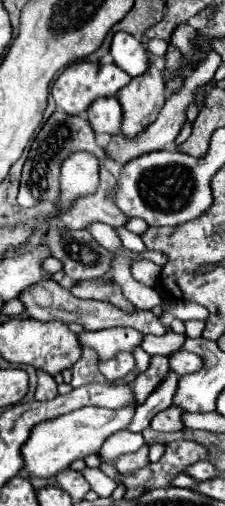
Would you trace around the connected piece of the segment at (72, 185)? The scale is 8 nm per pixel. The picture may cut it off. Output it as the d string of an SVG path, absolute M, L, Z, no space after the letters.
M72 153L62 163L62 199L60 207L68 207L76 197L94 193L98 187L98 159L92 153Z

